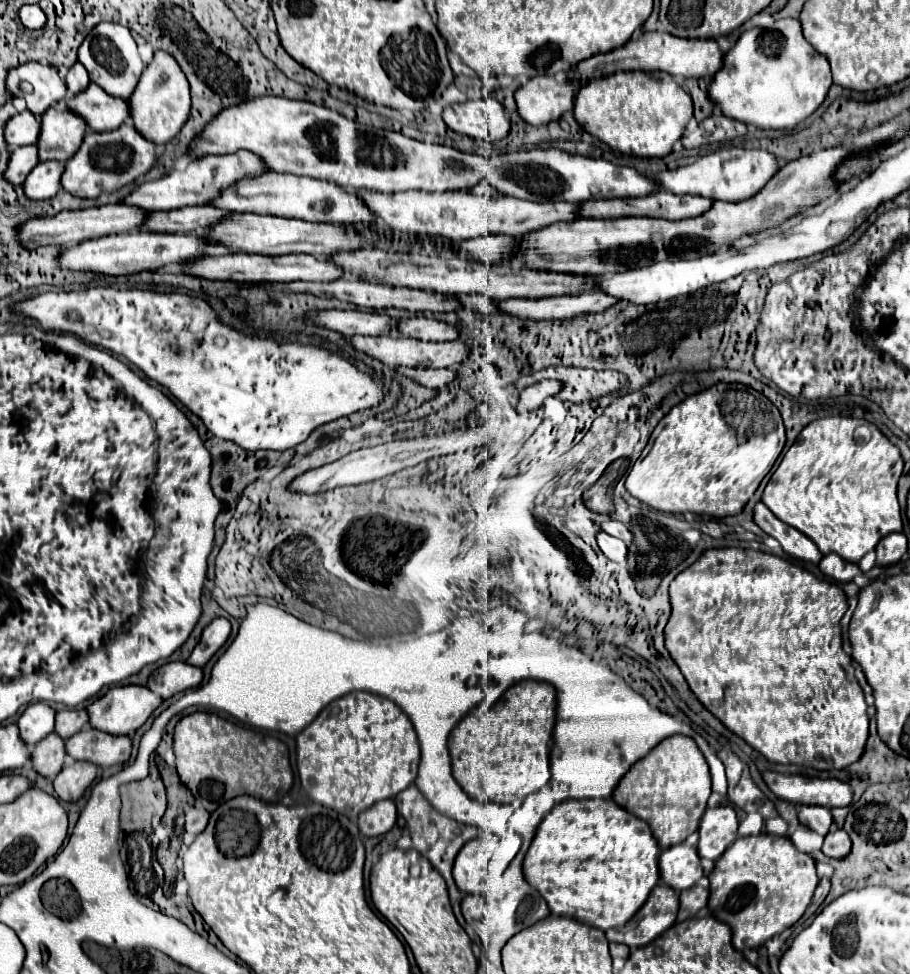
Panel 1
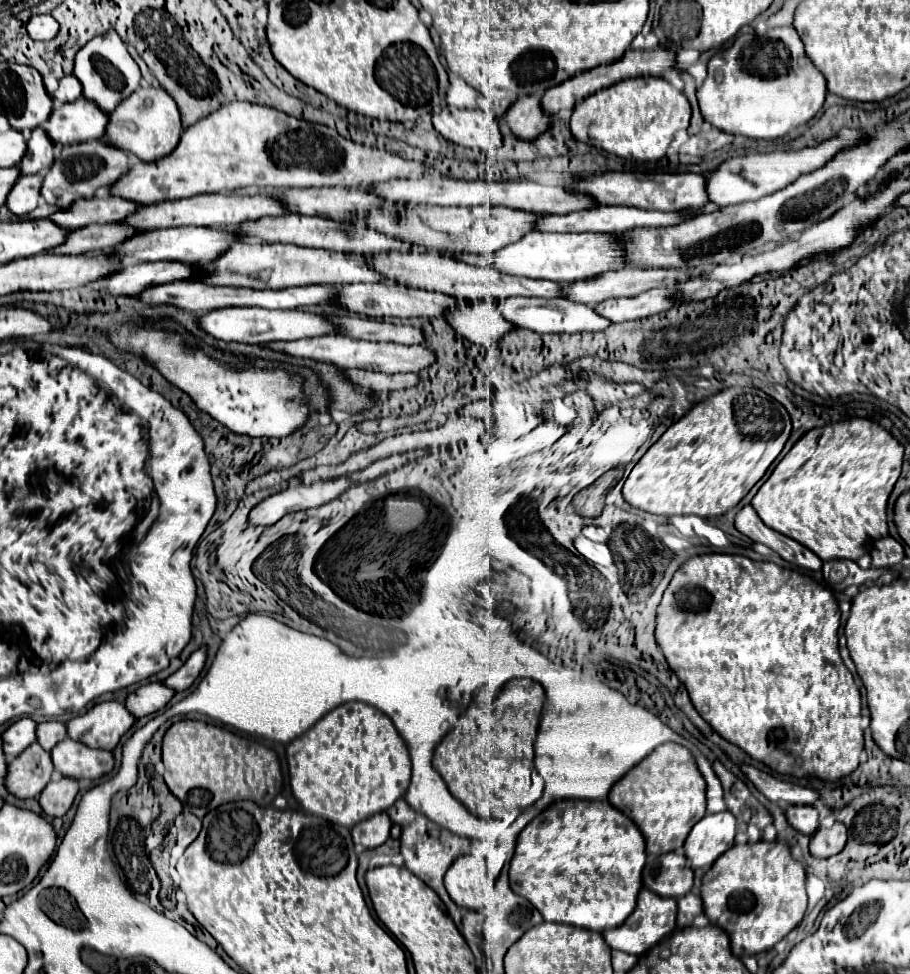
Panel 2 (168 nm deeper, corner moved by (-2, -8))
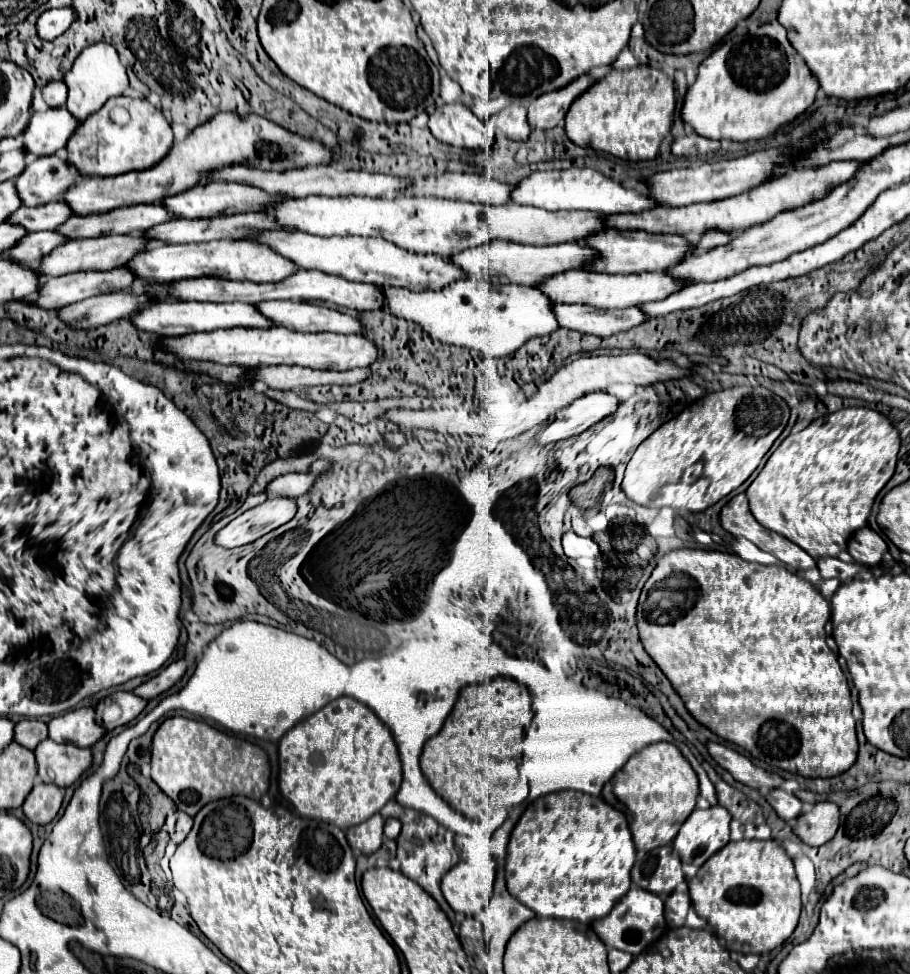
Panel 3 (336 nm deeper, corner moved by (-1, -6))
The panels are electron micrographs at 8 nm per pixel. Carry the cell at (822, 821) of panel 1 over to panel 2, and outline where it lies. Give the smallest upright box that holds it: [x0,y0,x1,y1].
[785,805,819,835]

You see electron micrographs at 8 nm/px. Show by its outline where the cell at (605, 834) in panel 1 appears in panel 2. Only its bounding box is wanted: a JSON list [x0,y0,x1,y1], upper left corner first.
[509,799,645,931]

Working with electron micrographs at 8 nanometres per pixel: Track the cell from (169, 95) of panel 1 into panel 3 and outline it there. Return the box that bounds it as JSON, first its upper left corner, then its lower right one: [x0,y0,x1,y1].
[68,97,174,177]

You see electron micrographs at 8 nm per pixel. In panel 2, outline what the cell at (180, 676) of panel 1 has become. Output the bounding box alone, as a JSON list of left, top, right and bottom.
[123,683,175,719]

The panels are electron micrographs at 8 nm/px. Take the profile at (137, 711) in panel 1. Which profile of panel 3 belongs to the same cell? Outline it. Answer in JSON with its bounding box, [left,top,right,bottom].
[48,707,106,747]

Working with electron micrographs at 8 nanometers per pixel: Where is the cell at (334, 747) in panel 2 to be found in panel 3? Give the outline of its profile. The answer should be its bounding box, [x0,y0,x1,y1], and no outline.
[278,697,402,829]

